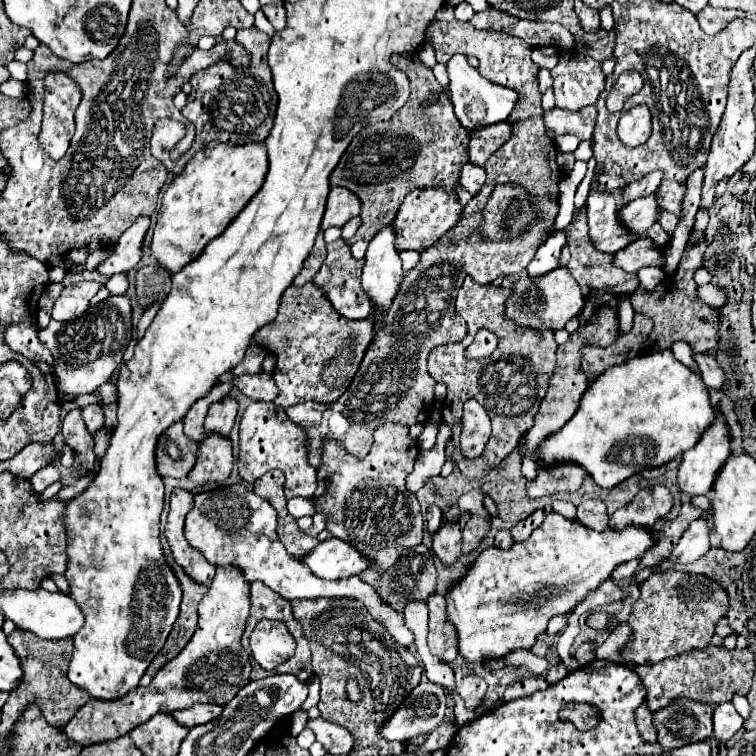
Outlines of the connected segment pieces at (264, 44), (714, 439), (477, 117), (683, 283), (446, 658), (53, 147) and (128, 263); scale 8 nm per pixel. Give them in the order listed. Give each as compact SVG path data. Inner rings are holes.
M251 27L239 29L235 41L239 41L245 51L251 55L251 63L245 69L233 65L209 65L207 69L195 73L191 77L193 91L187 95L187 105L183 107L183 117L195 125L195 141L187 153L183 153L177 161L172 161L169 153L152 153L159 161L169 161L167 169L171 173L183 171L185 161L189 161L201 147L209 141L221 141L231 145L245 145L245 143L261 143L265 141L267 133L271 131L275 107L277 107L277 93L273 89L271 71L267 65L267 49L269 49L269 35ZM269 93L269 97L263 97ZM219 129L219 135L217 135Z
M717 415L715 425L711 425L709 433L703 435L699 443L693 449L685 451L681 457L677 473L677 487L681 493L697 497L711 491L715 473L731 453L729 441L731 437L727 423L723 421L723 415Z
M453 55L447 61L447 73L449 73L449 79L451 79L451 85L449 85L451 103L455 107L455 115L457 115L459 123L465 129L477 129L477 127L483 127L483 125L505 121L519 101L519 93L515 89L495 85L495 83L487 81L485 77L481 77L479 71L473 69L467 63L465 55Z
M705 241L701 245L697 245L695 249L687 249L683 253L683 259L681 259L675 275L671 275L663 283L663 287L667 287L667 289L655 289L653 293L647 293L641 287L637 287L635 293L631 295L633 309L647 315L653 321L653 331L651 331L651 337L647 339L647 345L645 345L647 351L669 349L671 343L675 343L675 341L689 343L691 349L697 353L705 353L705 351L715 349L715 329L719 327L717 317L715 317L715 309L711 309L709 305L705 305L703 301L697 299L697 293L695 293L697 285L693 281L695 269L699 269L703 263L703 251L705 251Z
M431 593L427 597L429 605L429 647L435 657L439 657L443 663L451 663L457 657L455 649L455 629L443 621L443 609L445 609L445 597L439 593Z
M53 71L45 77L45 105L39 143L55 161L59 161L69 149L75 133L75 109L79 101L79 87L61 71Z
M147 215L137 217L135 223L117 241L117 249L113 257L109 257L103 265L99 265L97 271L105 275L115 275L133 269L141 259L141 241L147 229L149 229L149 217Z

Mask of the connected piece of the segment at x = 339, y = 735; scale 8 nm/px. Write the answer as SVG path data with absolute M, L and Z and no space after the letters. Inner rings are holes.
M323 717L307 721L305 727L315 733L319 743L327 749L327 753L341 755L341 753L349 753L351 751L353 737L351 737L351 733L347 733L347 729L331 723L331 721L323 719Z

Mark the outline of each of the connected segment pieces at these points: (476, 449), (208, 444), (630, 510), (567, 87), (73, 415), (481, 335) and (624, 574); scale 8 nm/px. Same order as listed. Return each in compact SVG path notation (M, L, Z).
M475 399L465 401L461 427L463 427L461 437L459 437L461 453L467 459L479 457L491 435L491 421L489 421L487 411Z
M205 437L199 447L199 457L195 469L191 469L189 479L197 485L203 483L223 483L233 469L231 441L223 437Z
M655 485L653 489L643 489L635 495L635 499L629 505L609 515L609 527L623 529L627 525L641 525L653 529L653 523L665 517L671 505L673 505L673 497L667 487Z
M565 53L559 65L551 71L555 105L577 111L595 105L599 93L605 89L601 63L583 53Z
M73 409L65 415L61 423L61 433L63 433L65 443L73 449L75 457L79 457L81 469L85 469L85 475L89 475L95 469L97 457L93 453L93 437L87 433L79 409Z
M479 329L475 335L475 341L465 349L465 357L467 359L483 359L483 357L491 357L491 353L497 349L499 339L493 331L489 329Z
M631 559L631 561L623 563L623 565L619 565L619 567L611 573L611 579L613 579L613 581L623 581L623 579L631 577L631 575L635 573L637 565L639 565L639 559Z

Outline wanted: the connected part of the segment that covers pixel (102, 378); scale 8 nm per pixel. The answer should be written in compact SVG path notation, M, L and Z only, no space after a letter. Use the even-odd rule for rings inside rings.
M107 297L105 301L93 305L81 317L75 317L67 323L59 323L51 319L51 323L39 331L39 339L53 355L53 375L55 387L59 393L59 403L69 397L79 397L85 393L93 393L97 387L107 383L111 375L119 369L123 351L133 335L131 329L131 305L129 299Z

